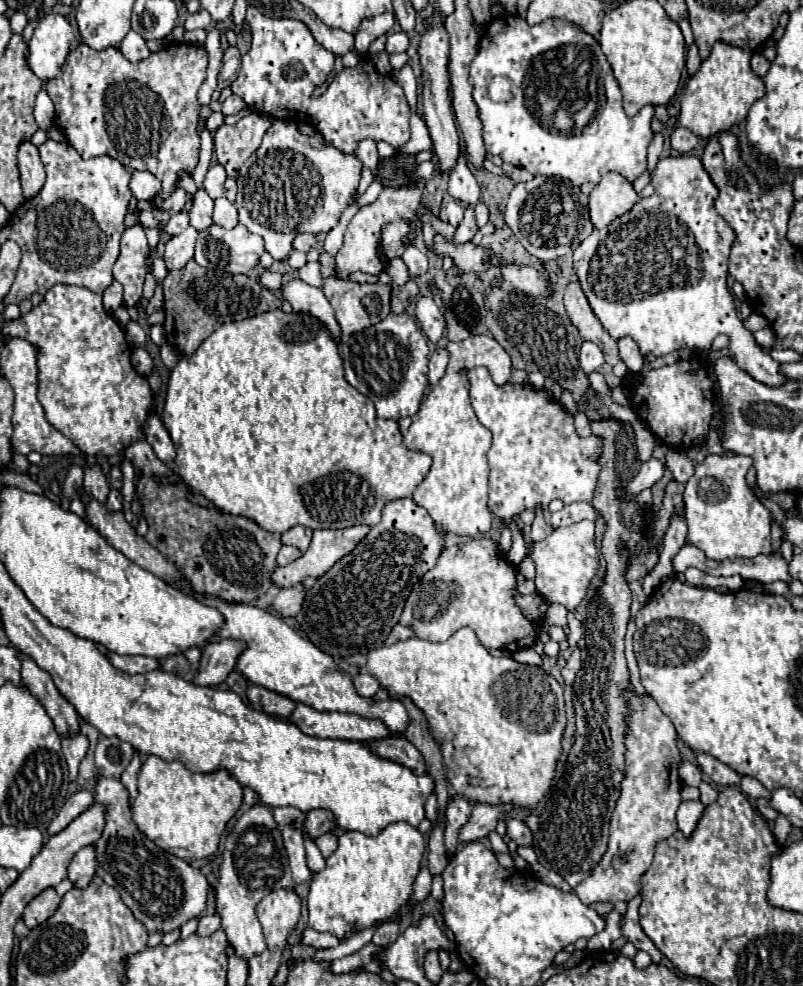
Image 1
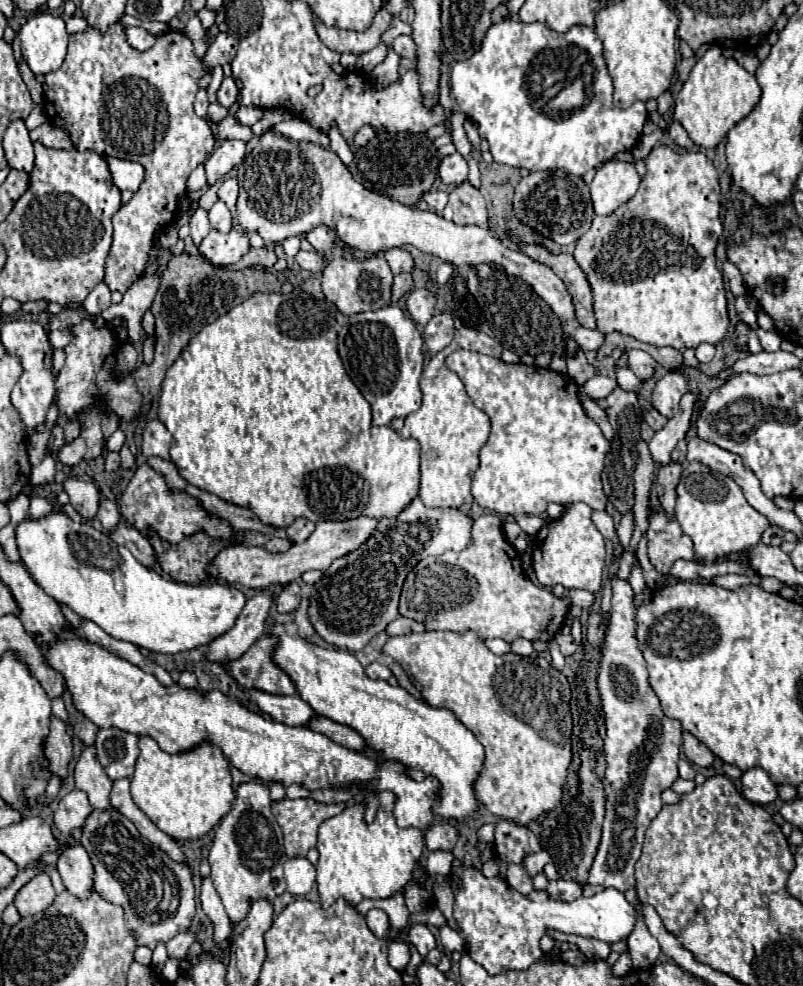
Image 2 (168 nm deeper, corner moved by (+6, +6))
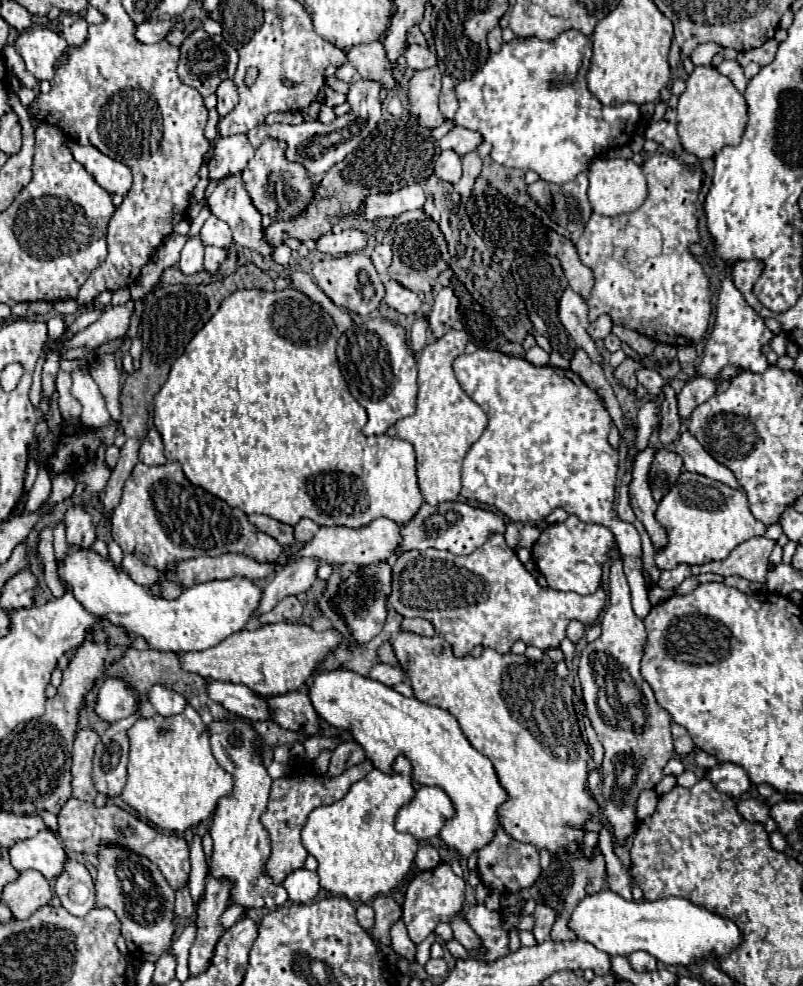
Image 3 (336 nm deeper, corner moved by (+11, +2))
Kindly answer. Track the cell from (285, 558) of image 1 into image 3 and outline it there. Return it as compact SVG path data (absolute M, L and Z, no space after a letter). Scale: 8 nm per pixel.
M178 461L154 467L144 463L136 465L124 485L120 505L114 509L112 539L124 553L132 553L142 559L144 565L160 571L164 571L168 563L200 555L240 553L258 563L274 563L282 553L282 545L274 537L258 531L244 511L192 485Z

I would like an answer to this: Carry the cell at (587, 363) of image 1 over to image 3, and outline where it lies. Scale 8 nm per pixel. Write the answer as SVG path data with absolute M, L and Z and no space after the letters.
M600 315L596 321L590 323L590 327L588 327L588 335L590 335L592 339L604 339L604 337L610 335L612 325L614 325L614 323L612 323L612 319L610 319L608 315Z

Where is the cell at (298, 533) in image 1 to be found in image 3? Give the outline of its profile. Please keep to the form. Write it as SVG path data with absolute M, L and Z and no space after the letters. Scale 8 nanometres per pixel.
M302 519L300 523L296 523L294 525L294 533L296 533L296 541L300 543L300 545L304 545L304 543L308 543L314 535L316 535L316 531L318 531L320 527L312 521L312 519Z

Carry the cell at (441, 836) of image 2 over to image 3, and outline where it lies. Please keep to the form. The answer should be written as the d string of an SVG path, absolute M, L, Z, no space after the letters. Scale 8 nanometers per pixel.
M422 845L416 853L414 863L420 871L428 871L428 869L434 869L440 863L440 855L432 845Z

